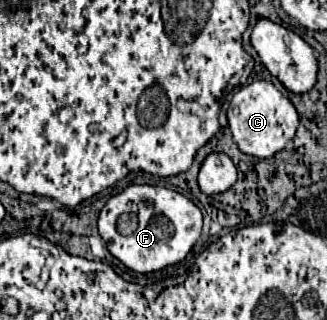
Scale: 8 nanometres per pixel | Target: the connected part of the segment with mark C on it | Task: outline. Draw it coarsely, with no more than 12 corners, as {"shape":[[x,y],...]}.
{"shape":[[271,81],[231,99],[237,147],[259,159],[295,139],[299,113]]}

